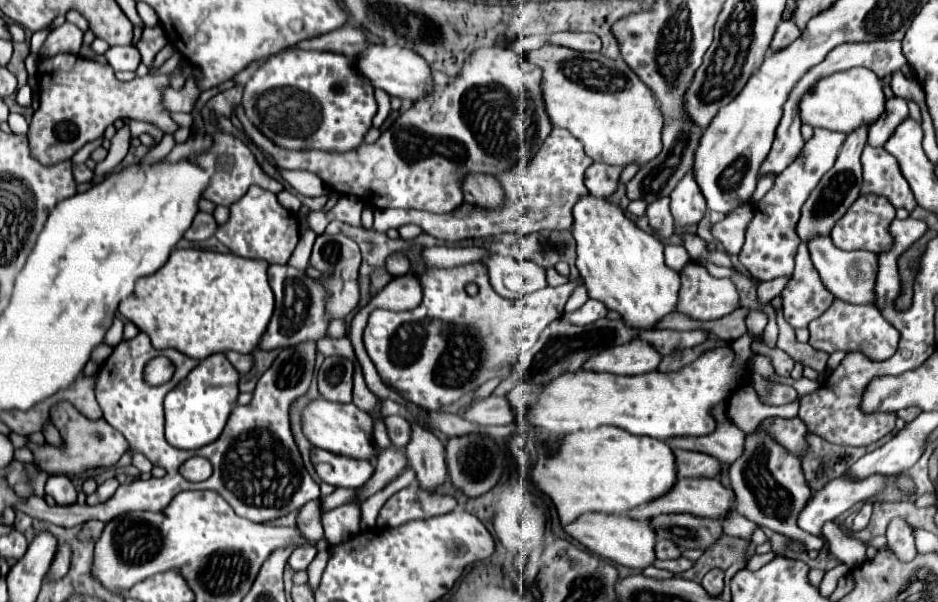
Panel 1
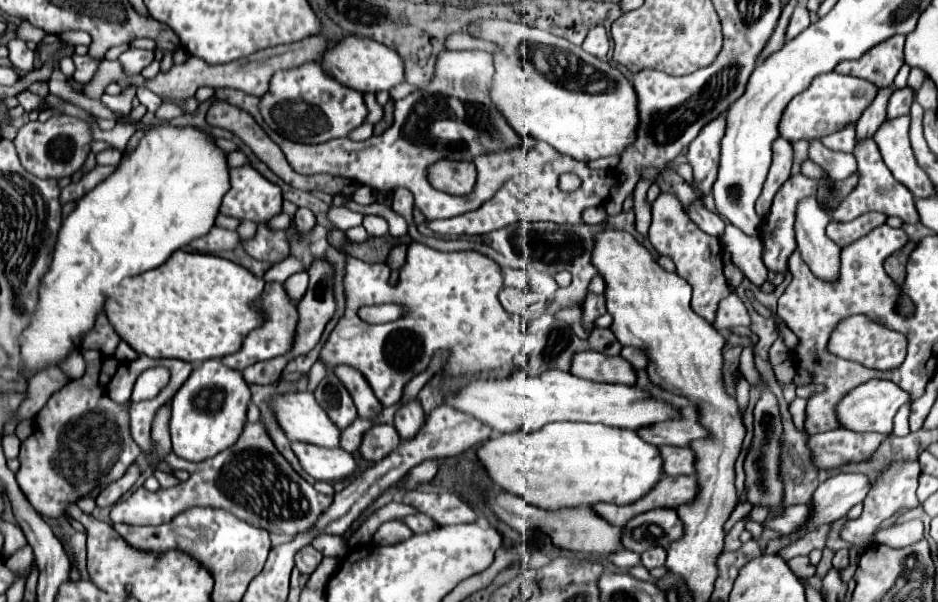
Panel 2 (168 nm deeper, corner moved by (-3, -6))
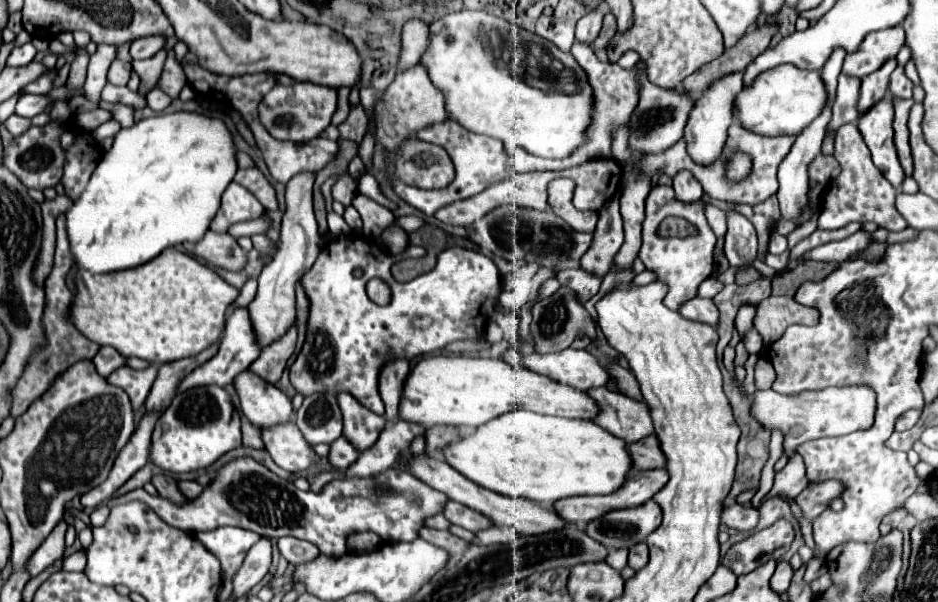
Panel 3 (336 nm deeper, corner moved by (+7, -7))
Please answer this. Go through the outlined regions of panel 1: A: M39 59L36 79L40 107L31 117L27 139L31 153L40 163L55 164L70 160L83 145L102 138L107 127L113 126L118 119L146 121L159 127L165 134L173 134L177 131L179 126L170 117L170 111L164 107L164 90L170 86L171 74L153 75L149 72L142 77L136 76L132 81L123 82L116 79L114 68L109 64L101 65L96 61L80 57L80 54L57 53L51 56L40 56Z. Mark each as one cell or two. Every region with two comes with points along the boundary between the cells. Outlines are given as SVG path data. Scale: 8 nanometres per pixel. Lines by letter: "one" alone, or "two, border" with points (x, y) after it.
A: one

